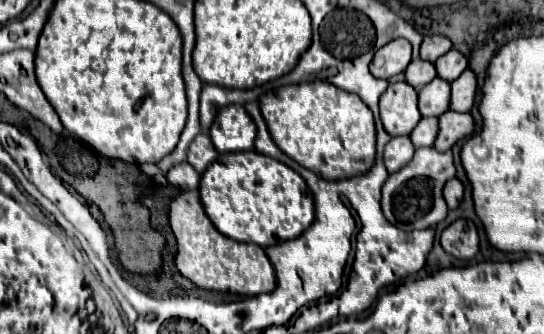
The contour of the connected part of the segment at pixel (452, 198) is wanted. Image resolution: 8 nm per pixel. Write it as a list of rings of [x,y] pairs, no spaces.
[[[458,177],[450,179],[444,185],[444,199],[448,203],[448,209],[456,209],[458,203],[462,201],[462,197],[464,197],[464,183]]]

